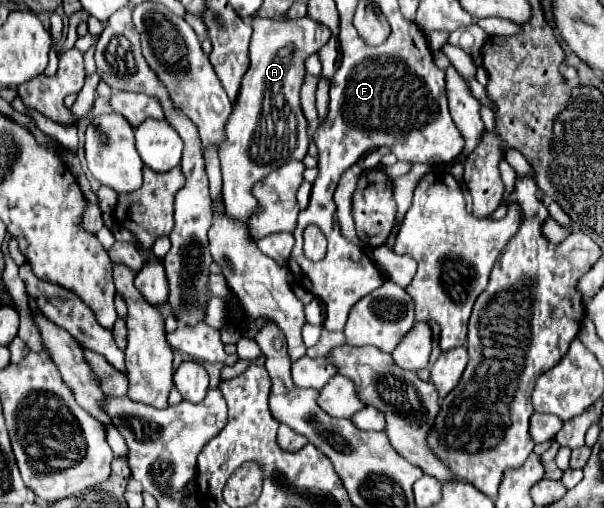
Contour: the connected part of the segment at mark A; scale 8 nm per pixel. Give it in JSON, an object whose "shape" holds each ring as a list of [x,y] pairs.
{"shape":[[[308,16],[288,22],[254,18],[252,28],[250,68],[242,78],[238,98],[226,122],[226,140],[220,144],[226,212],[242,222],[248,222],[248,216],[258,204],[250,192],[252,186],[272,170],[286,164],[288,152],[290,160],[302,160],[308,152],[308,124],[300,108],[300,88],[306,76],[304,60],[318,52],[332,36],[326,26]]]}

